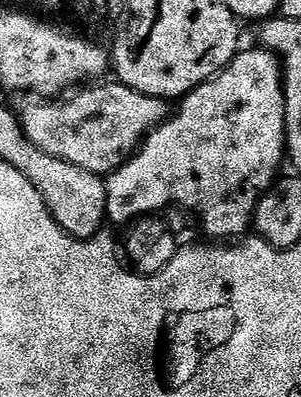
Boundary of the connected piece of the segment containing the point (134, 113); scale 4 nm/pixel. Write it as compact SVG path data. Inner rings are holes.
M92 83L87 87L77 88L59 99L25 100L28 102L18 109L18 118L30 143L38 147L38 151L46 151L46 155L66 159L66 163L86 167L86 171L101 175L113 173L119 165L123 165L125 160L140 148L141 141L169 116L170 105L165 98L142 95L119 83L100 84L104 83Z

